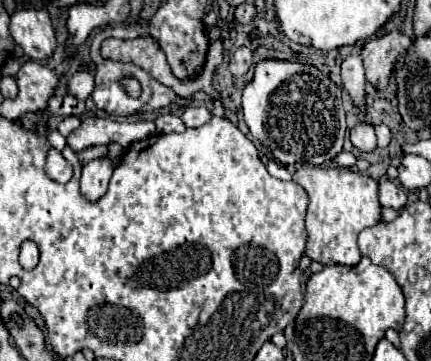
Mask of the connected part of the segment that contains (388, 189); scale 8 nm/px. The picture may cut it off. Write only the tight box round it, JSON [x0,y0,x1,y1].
[380,179,408,209]

